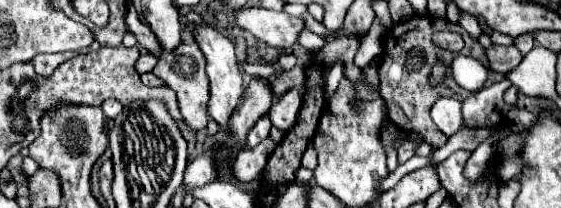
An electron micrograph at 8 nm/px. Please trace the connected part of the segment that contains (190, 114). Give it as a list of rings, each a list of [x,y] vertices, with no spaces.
[[[180,44],[176,50],[160,54],[158,64],[152,70],[158,78],[164,80],[164,86],[168,86],[176,92],[178,108],[180,108],[180,114],[182,114],[182,124],[192,132],[206,128],[206,122],[208,122],[208,112],[206,112],[208,76],[204,72],[204,64],[206,64],[204,54],[200,52],[200,48],[196,44]]]

